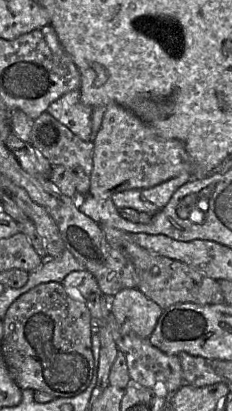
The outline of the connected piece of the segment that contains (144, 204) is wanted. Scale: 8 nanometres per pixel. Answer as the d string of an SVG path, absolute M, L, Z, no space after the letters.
M185 172L151 188L115 193L111 199L118 209L132 208L153 216L167 205L178 188L191 180L191 174Z

